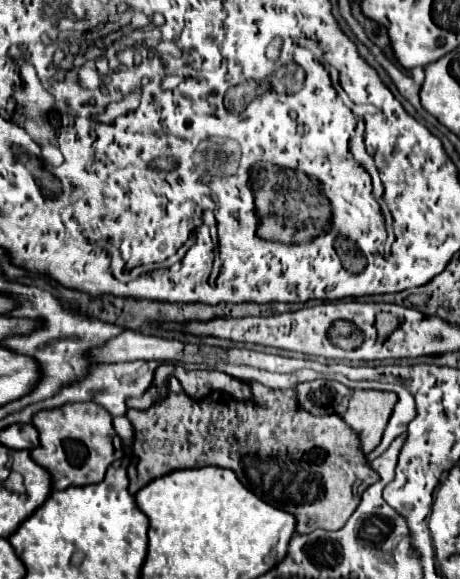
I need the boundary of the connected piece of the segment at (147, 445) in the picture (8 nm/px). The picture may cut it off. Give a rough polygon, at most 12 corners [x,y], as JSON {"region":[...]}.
{"region":[[251,400],[127,410],[129,492],[221,466],[297,532],[339,530],[379,480],[337,414]]}

